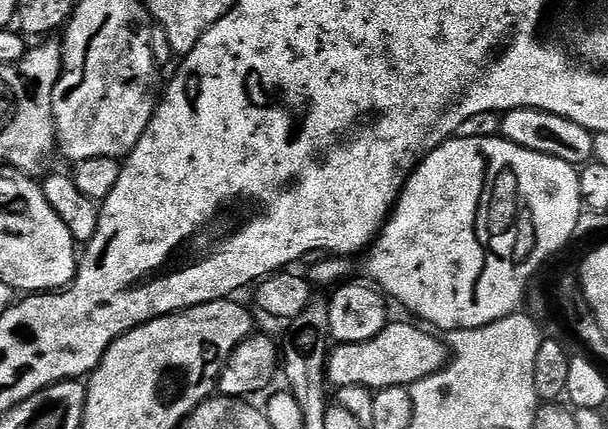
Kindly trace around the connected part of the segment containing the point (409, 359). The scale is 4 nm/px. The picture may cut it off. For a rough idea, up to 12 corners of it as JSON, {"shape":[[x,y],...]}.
{"shape":[[397,321],[338,345],[334,387],[414,387],[444,369],[433,332]]}

